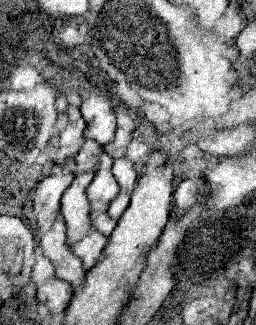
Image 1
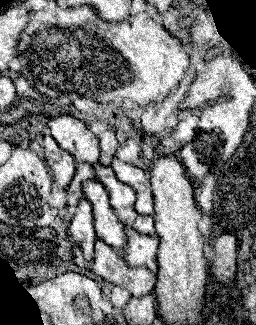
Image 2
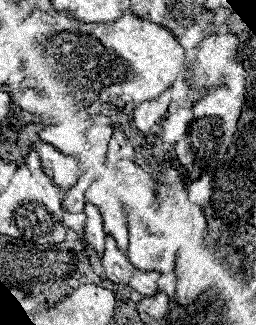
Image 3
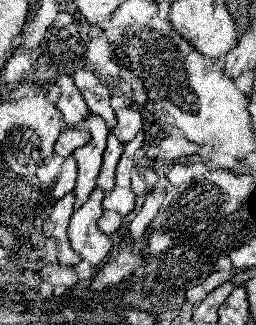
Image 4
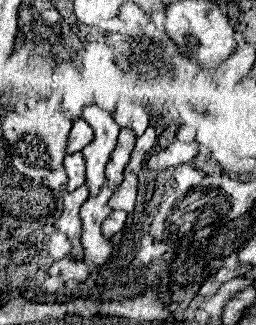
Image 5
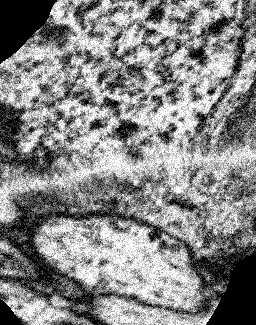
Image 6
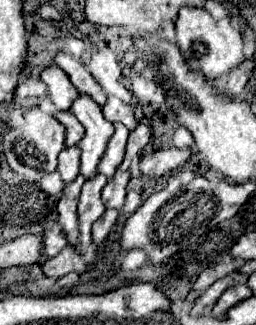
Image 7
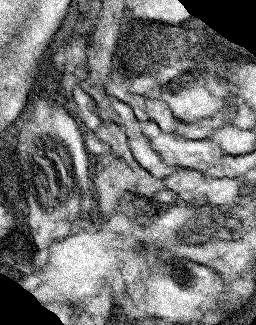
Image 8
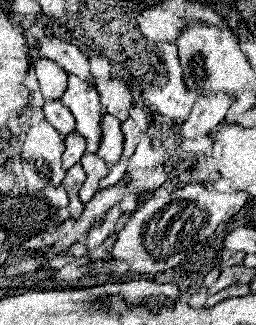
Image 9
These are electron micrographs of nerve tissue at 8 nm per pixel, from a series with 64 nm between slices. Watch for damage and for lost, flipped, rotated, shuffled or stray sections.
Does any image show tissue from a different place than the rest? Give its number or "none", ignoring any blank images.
6

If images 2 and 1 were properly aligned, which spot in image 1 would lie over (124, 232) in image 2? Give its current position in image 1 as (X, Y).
(85, 217)

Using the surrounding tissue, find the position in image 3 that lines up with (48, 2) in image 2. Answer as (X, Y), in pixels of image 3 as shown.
(30, 5)

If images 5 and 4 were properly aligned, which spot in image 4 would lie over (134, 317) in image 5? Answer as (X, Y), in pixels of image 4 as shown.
(127, 316)

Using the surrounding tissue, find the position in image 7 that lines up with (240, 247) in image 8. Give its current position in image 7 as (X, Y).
(143, 23)

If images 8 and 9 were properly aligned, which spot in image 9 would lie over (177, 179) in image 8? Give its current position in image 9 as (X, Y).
(117, 112)

